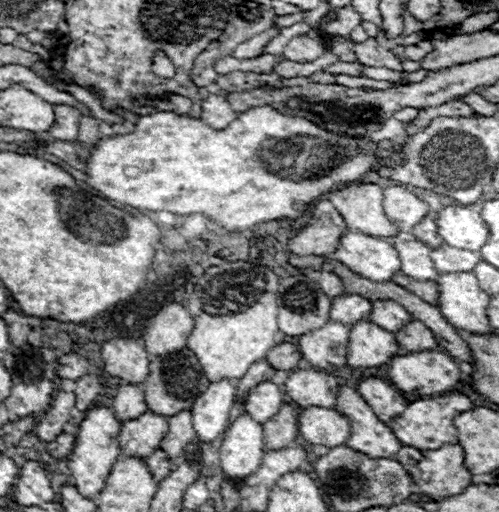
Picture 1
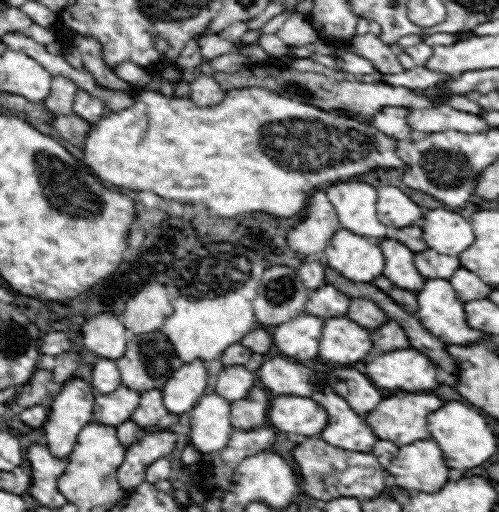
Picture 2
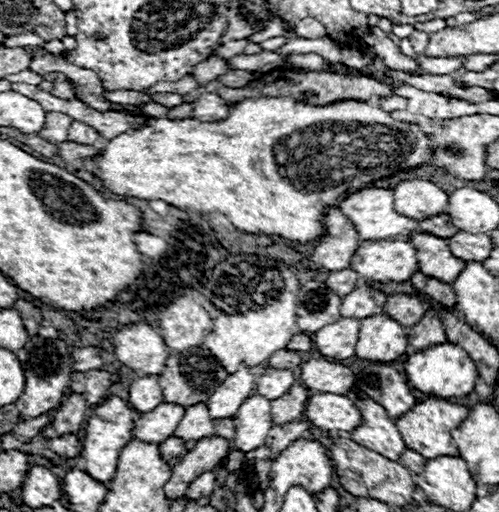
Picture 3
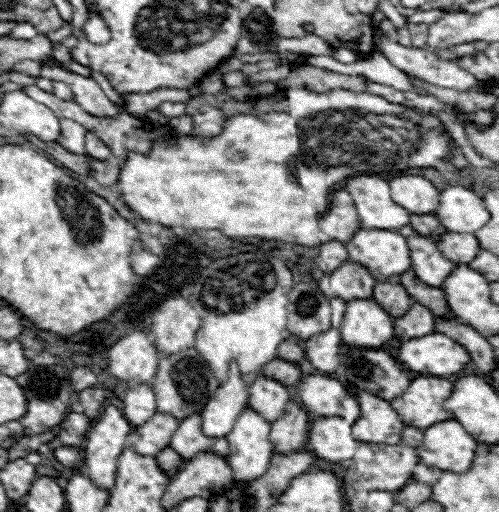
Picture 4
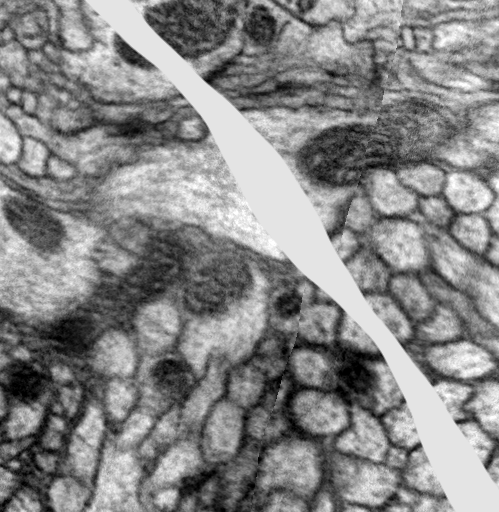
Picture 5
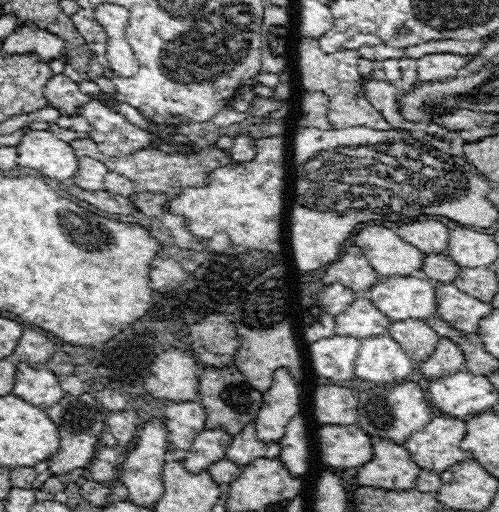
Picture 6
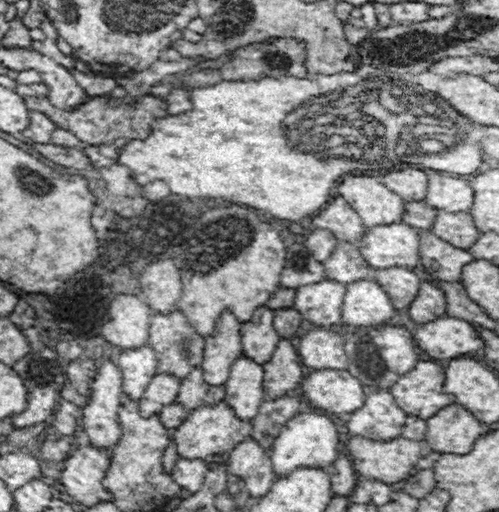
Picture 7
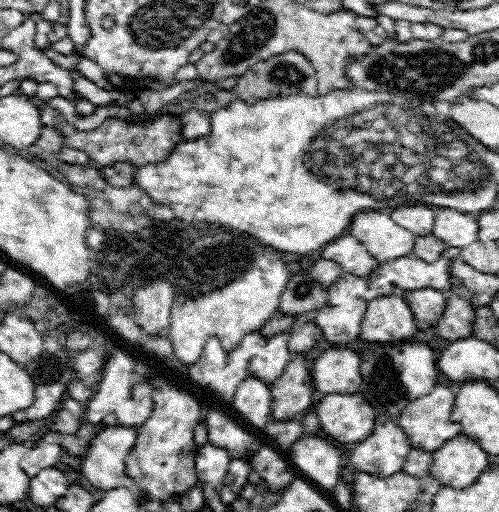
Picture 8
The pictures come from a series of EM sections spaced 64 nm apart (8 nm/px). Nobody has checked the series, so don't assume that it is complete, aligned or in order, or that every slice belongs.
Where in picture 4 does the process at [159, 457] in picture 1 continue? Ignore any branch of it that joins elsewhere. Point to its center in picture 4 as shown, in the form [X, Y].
[169, 460]

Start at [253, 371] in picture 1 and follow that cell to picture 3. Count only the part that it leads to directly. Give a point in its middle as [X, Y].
[284, 359]

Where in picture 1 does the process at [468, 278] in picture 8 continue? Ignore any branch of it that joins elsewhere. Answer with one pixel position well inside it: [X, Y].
[416, 259]

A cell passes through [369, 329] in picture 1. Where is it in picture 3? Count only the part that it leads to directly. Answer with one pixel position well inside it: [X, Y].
[379, 339]

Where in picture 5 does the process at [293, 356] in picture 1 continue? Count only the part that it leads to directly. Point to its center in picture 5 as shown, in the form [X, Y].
[270, 347]

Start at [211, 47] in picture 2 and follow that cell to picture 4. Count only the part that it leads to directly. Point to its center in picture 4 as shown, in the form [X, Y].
[211, 85]

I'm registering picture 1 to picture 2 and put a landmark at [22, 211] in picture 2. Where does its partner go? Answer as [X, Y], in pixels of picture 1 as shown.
[37, 236]

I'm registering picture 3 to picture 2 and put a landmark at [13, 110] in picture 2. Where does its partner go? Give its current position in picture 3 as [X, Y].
[7, 141]

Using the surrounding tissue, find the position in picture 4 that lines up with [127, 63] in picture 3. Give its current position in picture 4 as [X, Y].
[130, 63]

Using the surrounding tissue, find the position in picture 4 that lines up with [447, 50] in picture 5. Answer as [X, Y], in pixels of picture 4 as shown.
[440, 45]

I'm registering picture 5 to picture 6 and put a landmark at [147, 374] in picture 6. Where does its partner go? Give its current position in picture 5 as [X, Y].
[93, 347]

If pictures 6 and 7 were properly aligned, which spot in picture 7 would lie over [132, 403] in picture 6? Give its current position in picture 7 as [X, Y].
[88, 356]

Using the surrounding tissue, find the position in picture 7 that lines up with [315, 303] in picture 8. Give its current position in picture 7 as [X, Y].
[315, 272]

